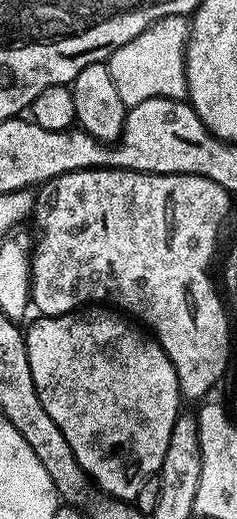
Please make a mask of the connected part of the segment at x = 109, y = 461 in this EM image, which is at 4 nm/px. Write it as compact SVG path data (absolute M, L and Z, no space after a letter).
M80 309L69 315L39 317L36 318L37 321L31 328L26 328L25 338L29 369L33 373L33 385L37 389L37 397L41 397L41 405L45 409L45 413L49 413L49 417L53 417L57 429L61 429L61 433L65 435L65 441L69 441L69 449L73 449L73 457L77 459L77 465L81 465L83 472L90 477L91 482L104 495L112 495L115 499L124 501L133 501L137 497L137 493L141 493L141 485L145 485L145 481L158 472L161 461L165 461L165 449L169 449L169 433L173 433L173 425L181 414L181 408L179 408L181 396L177 373L173 369L169 357L161 349L161 345L156 343L146 330L136 326L130 318L119 313L114 314L110 315L107 309Z

